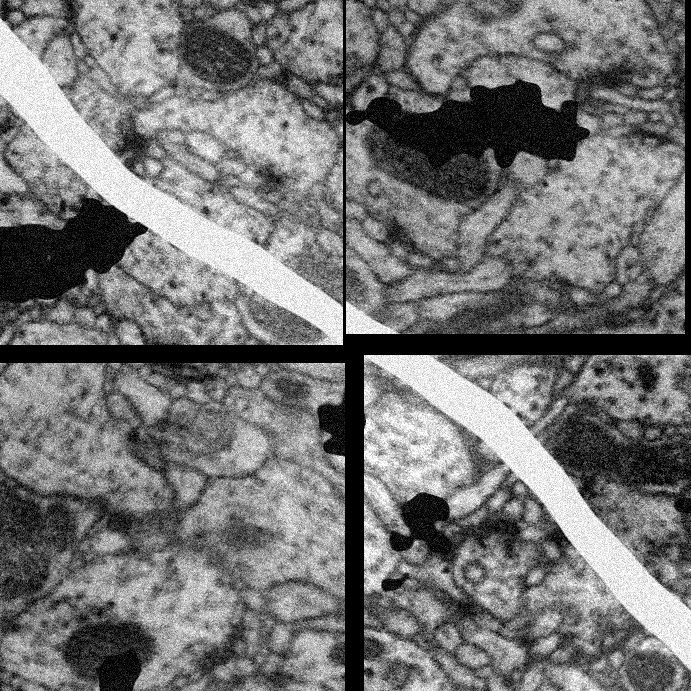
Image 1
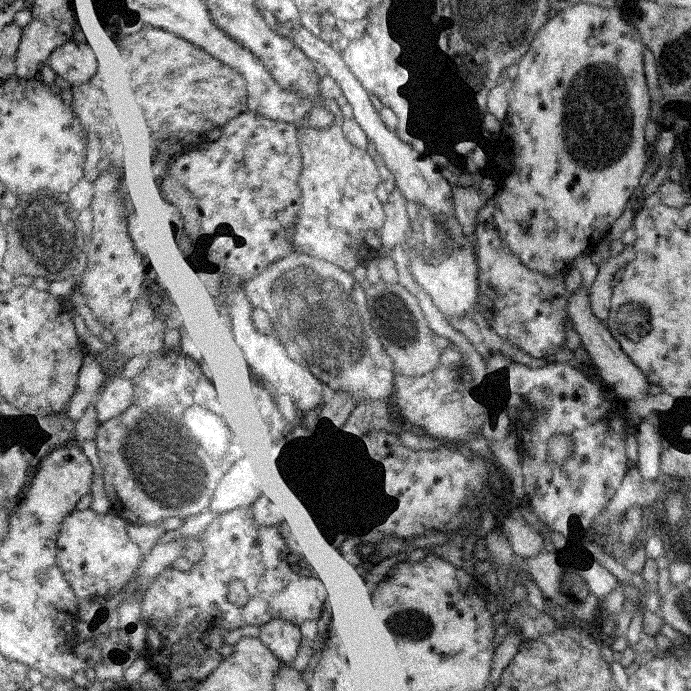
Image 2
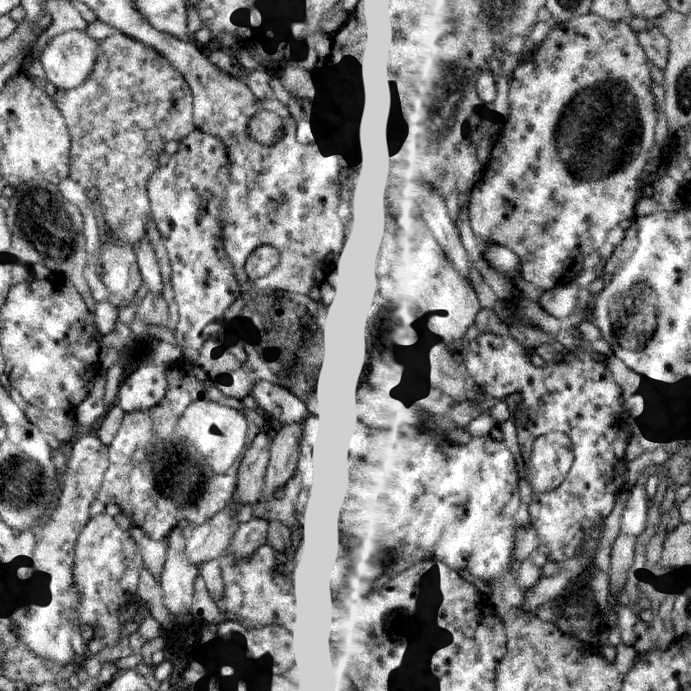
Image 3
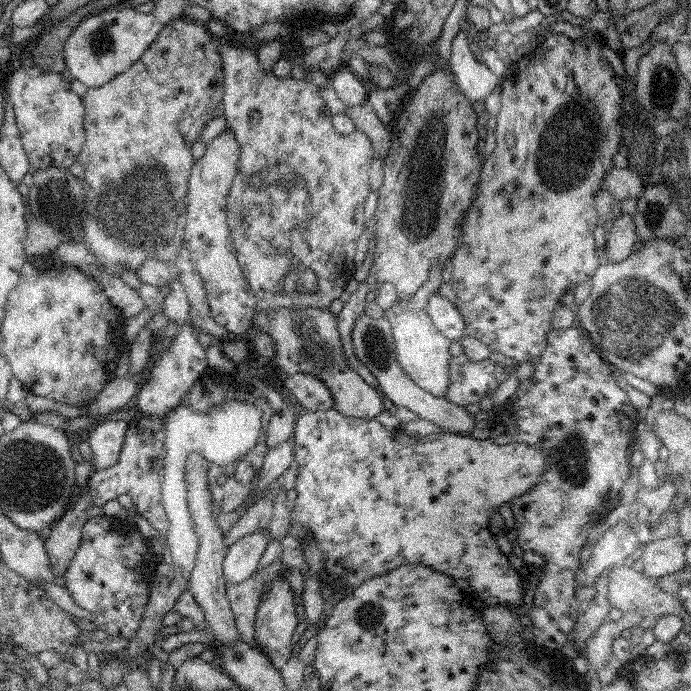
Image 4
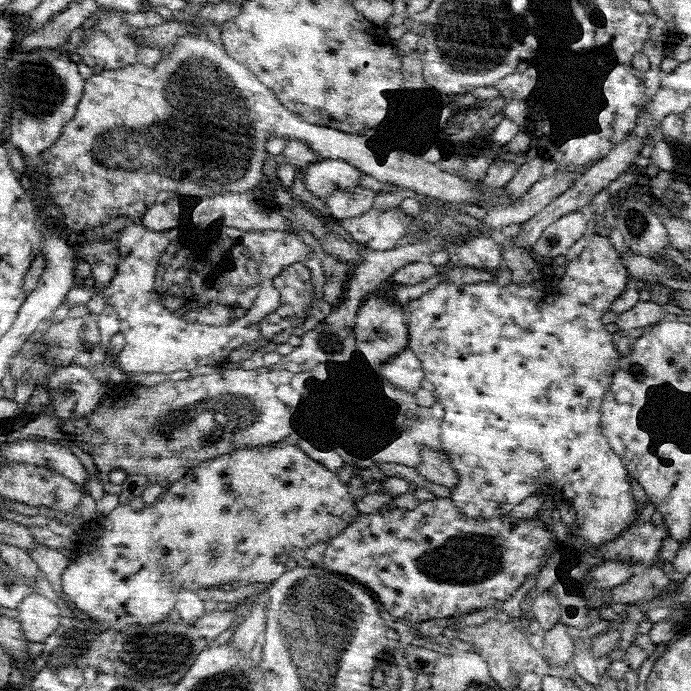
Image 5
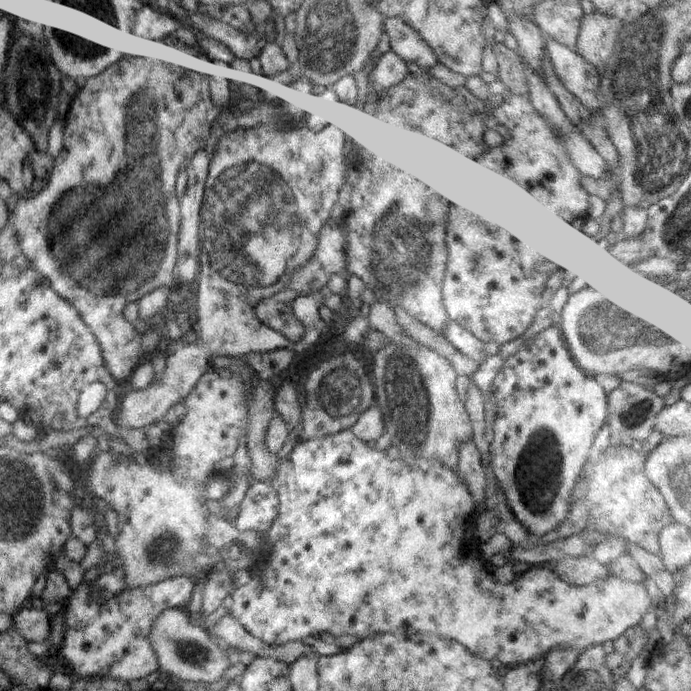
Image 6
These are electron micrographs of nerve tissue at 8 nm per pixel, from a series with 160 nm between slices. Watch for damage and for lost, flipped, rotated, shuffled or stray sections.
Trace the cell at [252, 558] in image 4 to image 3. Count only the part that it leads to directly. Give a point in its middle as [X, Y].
[251, 536]

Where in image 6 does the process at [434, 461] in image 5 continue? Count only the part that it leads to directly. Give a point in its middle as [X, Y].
[470, 467]

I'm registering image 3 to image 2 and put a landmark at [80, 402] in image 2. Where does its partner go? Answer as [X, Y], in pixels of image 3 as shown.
[94, 399]

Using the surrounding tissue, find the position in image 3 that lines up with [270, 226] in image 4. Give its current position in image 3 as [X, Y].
[238, 225]

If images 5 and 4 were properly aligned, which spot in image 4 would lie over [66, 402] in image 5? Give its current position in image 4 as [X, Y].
[406, 72]

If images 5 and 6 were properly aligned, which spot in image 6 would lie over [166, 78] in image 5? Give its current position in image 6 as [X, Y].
[77, 188]

